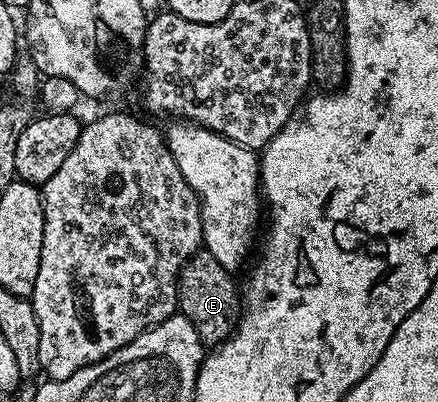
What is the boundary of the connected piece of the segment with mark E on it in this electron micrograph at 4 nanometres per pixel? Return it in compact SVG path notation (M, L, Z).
M206 251L195 253L181 267L176 282L176 303L179 312L183 313L190 323L194 323L194 331L198 331L201 342L205 346L215 347L233 332L234 326L242 312L242 293L233 274L214 255Z

